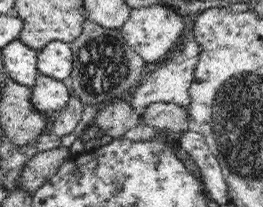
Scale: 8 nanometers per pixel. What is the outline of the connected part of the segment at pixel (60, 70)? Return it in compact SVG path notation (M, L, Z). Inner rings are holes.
M62 41L49 42L38 50L38 71L49 78L68 81L73 72L73 52L71 43Z

